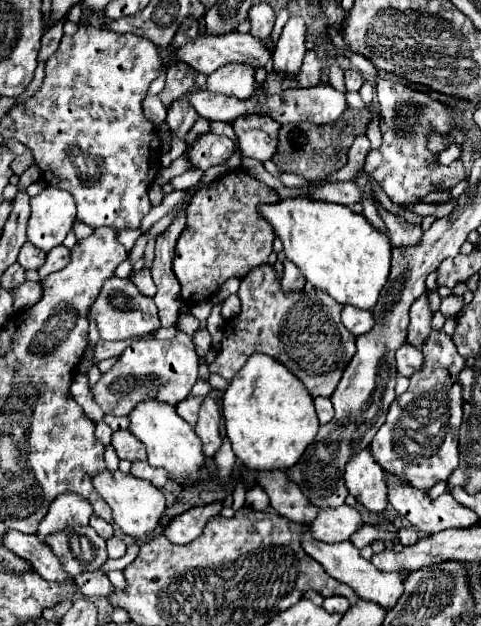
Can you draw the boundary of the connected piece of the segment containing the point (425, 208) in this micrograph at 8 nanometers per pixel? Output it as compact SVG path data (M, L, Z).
M455 200L449 202L449 204L443 204L443 206L437 206L435 203L418 203L416 205L408 205L405 209L422 217L437 216L437 218L441 218L441 216L447 216L451 212L451 206L455 206Z

